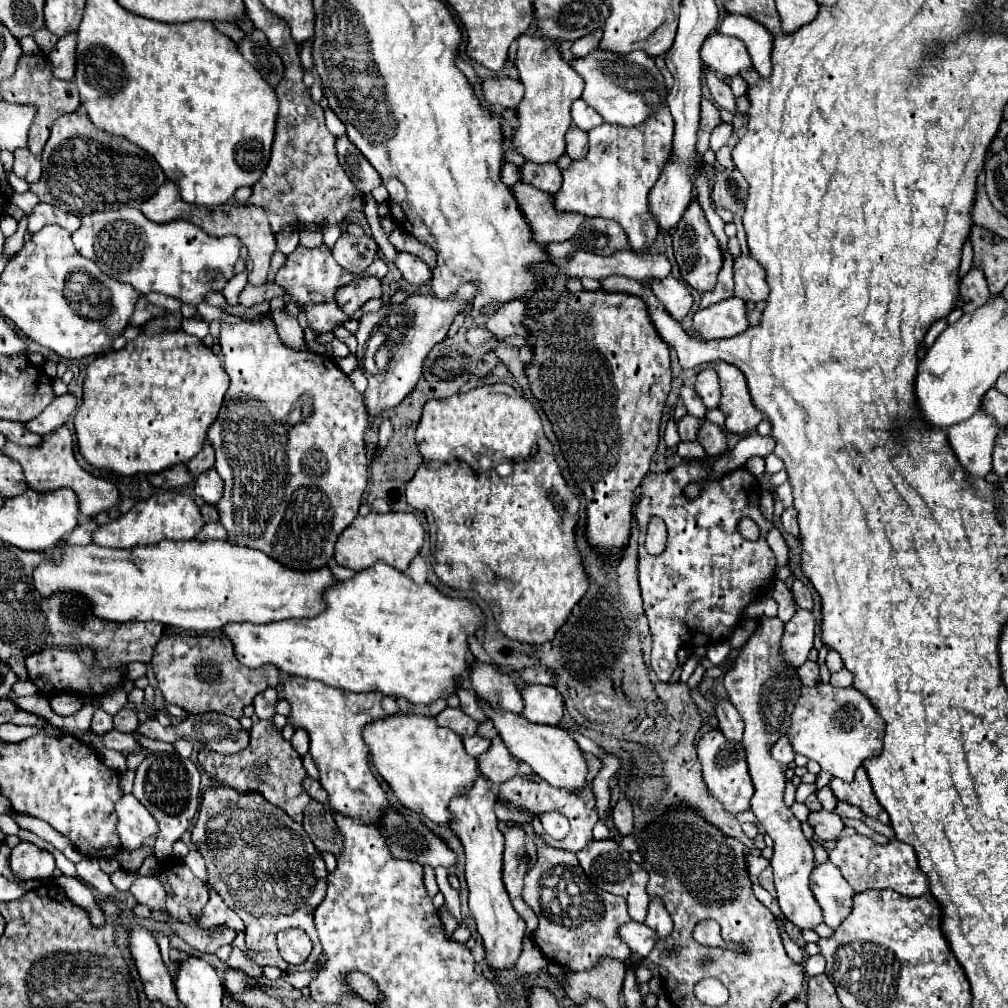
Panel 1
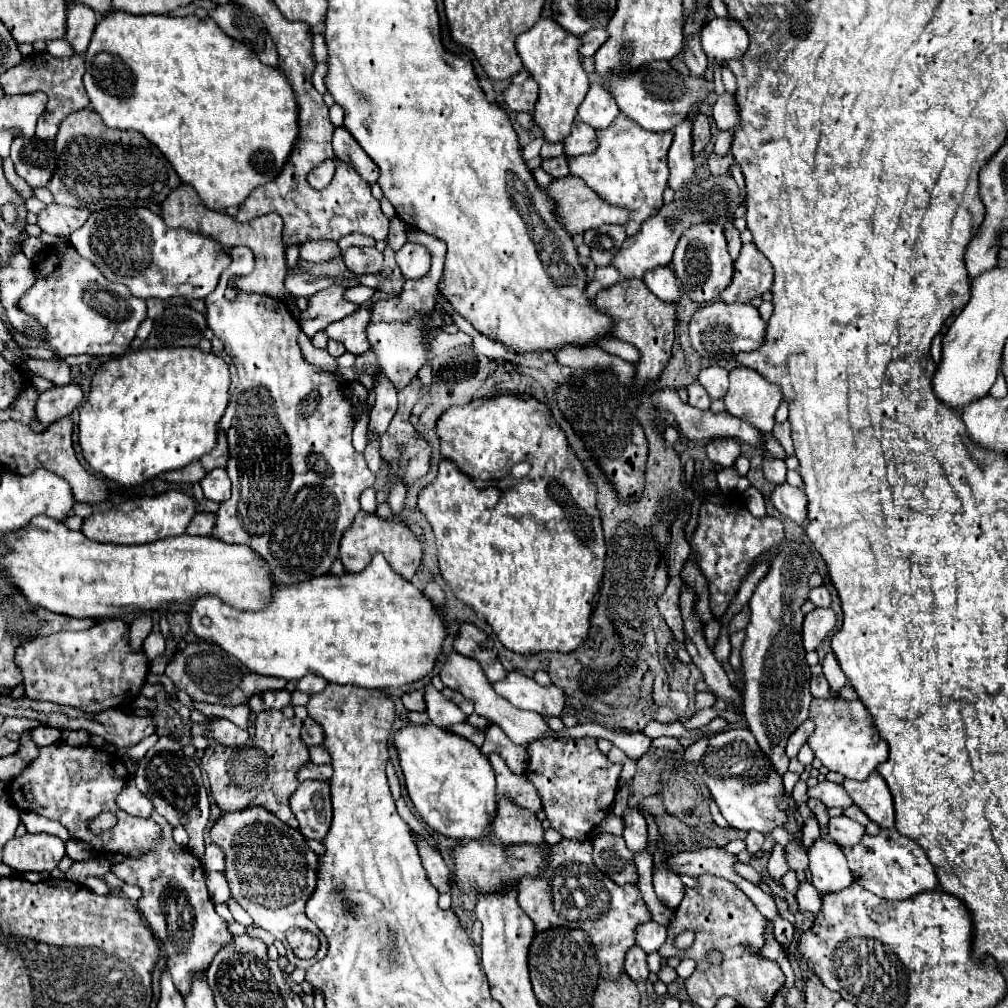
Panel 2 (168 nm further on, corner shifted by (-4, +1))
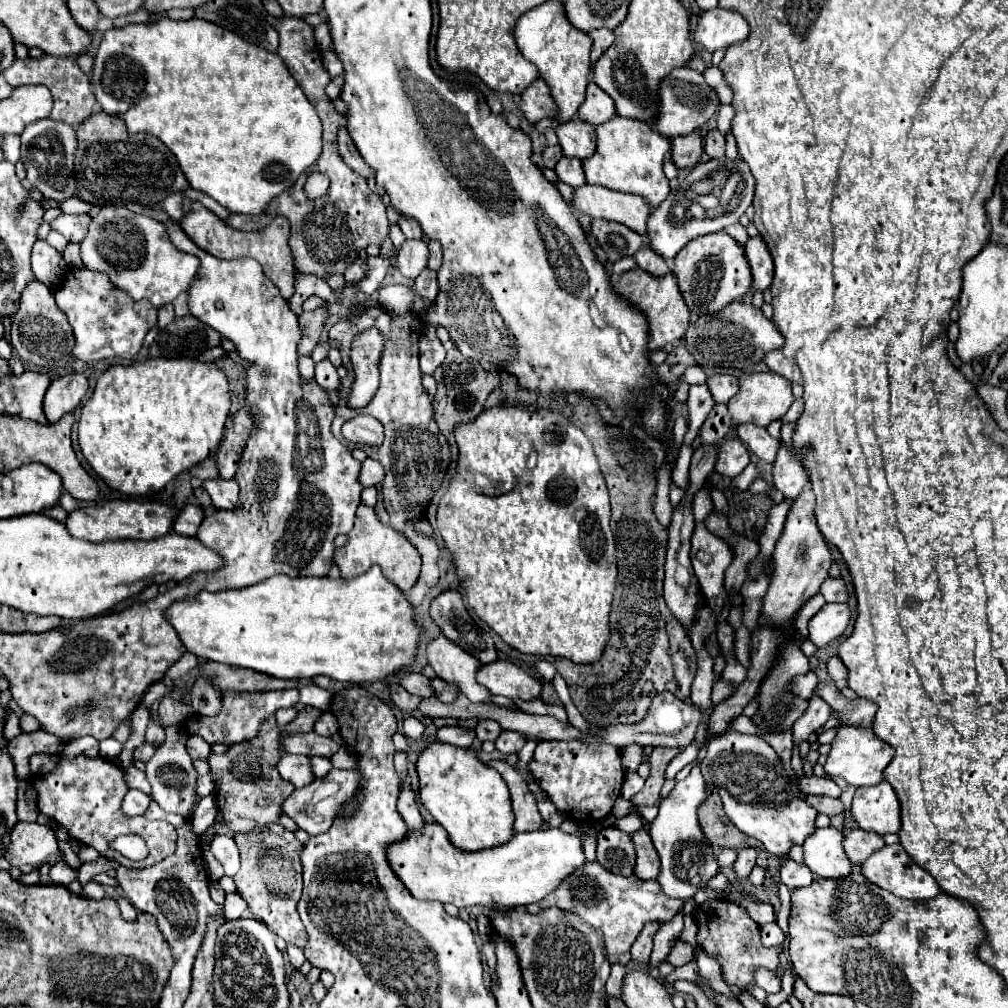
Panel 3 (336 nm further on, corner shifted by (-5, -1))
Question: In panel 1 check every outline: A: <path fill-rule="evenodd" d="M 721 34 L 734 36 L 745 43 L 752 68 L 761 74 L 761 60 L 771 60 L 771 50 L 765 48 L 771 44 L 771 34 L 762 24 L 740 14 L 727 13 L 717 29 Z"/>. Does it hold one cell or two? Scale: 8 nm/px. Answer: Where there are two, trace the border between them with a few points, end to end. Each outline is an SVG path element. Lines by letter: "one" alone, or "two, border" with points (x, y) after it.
A: one

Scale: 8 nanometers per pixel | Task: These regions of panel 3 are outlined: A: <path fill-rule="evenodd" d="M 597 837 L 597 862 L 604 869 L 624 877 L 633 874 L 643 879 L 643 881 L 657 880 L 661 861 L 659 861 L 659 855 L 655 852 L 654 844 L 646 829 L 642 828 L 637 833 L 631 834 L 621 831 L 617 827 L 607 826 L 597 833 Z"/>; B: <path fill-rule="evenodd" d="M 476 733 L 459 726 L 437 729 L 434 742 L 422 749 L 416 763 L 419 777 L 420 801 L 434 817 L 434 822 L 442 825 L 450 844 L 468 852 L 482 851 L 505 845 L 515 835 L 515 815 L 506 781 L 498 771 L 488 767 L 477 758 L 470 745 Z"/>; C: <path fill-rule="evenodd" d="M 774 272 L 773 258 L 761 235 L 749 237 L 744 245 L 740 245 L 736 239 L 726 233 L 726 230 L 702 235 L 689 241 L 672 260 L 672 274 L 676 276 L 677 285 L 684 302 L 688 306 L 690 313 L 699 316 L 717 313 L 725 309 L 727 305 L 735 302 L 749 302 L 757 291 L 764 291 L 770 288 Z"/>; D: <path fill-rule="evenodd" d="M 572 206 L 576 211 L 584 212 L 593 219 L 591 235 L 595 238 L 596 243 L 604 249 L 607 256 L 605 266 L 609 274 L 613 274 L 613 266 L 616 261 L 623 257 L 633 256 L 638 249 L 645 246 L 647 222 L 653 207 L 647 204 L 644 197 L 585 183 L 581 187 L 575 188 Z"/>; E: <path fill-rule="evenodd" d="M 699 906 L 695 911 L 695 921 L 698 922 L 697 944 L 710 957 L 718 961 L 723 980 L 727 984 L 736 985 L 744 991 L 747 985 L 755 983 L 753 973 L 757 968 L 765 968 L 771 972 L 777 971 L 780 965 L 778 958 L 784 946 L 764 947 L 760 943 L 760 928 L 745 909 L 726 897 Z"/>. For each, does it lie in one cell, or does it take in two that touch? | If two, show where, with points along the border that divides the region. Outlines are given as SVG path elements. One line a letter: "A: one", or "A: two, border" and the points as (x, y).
A: two, border (632, 834), (631, 837), (636, 856), (633, 874)
B: two, border (436, 740), (453, 745), (469, 748)
C: two, border (743, 245), (742, 250), (750, 268), (751, 283), (742, 300)
D: two, border (593, 220), (595, 218), (615, 220), (645, 237)
E: one

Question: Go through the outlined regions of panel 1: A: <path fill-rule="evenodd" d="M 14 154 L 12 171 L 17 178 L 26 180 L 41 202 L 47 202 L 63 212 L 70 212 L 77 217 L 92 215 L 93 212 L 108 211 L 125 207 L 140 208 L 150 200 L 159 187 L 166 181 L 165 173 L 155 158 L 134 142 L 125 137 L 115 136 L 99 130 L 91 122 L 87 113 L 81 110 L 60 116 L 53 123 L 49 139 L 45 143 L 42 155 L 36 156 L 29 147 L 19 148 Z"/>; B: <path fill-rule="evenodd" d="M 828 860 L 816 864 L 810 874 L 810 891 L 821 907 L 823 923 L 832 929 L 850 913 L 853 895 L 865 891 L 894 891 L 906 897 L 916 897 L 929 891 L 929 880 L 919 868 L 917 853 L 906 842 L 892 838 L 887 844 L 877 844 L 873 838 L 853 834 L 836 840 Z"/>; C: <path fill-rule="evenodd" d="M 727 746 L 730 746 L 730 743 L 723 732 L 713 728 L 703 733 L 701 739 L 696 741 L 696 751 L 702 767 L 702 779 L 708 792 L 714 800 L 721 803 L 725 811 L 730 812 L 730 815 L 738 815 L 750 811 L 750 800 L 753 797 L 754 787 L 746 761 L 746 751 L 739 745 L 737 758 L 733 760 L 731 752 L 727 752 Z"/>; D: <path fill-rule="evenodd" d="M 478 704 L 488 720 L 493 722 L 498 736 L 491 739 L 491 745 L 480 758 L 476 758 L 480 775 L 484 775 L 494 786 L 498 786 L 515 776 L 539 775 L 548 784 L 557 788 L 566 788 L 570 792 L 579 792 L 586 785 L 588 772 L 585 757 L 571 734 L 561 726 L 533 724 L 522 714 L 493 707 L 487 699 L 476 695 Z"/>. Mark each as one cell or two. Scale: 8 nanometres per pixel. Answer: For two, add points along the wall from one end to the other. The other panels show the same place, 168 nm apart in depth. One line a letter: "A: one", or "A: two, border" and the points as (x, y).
A: two, border (41, 156), (40, 176), (35, 182), (29, 184)
B: two, border (828, 859), (840, 870), (848, 885), (856, 892)
C: one
D: two, border (498, 734), (508, 751), (524, 761), (535, 774)

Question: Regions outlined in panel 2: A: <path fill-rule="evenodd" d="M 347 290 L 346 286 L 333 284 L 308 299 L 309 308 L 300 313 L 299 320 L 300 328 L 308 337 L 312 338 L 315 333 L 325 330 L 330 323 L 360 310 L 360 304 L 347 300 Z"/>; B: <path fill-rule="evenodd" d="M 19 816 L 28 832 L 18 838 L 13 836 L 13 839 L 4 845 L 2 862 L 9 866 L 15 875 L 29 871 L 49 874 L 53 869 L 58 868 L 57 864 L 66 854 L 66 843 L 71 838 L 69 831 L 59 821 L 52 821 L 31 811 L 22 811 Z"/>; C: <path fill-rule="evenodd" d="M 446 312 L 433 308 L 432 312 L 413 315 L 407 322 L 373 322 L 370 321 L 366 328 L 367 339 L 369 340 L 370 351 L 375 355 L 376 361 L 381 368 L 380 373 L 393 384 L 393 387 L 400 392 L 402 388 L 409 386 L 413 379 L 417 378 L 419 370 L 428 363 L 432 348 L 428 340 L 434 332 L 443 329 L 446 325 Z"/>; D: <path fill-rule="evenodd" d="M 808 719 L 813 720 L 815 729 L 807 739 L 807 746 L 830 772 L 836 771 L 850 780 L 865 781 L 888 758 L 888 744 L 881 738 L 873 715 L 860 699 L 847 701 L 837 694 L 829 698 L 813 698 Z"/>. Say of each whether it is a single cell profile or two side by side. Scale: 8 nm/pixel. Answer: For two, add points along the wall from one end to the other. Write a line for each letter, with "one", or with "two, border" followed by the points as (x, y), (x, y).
A: one
B: two, border (28, 832), (45, 832), (57, 835), (65, 844)
C: one
D: one

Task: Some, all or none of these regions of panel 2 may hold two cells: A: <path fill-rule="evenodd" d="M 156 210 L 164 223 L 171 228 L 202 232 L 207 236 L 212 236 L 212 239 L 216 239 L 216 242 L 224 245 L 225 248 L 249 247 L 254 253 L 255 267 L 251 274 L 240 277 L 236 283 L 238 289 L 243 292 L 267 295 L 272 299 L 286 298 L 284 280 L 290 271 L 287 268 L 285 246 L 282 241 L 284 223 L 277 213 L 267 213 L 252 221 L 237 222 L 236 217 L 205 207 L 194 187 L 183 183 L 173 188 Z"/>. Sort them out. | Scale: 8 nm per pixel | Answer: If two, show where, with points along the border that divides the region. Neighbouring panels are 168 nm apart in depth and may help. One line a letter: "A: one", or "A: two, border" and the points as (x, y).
A: one

